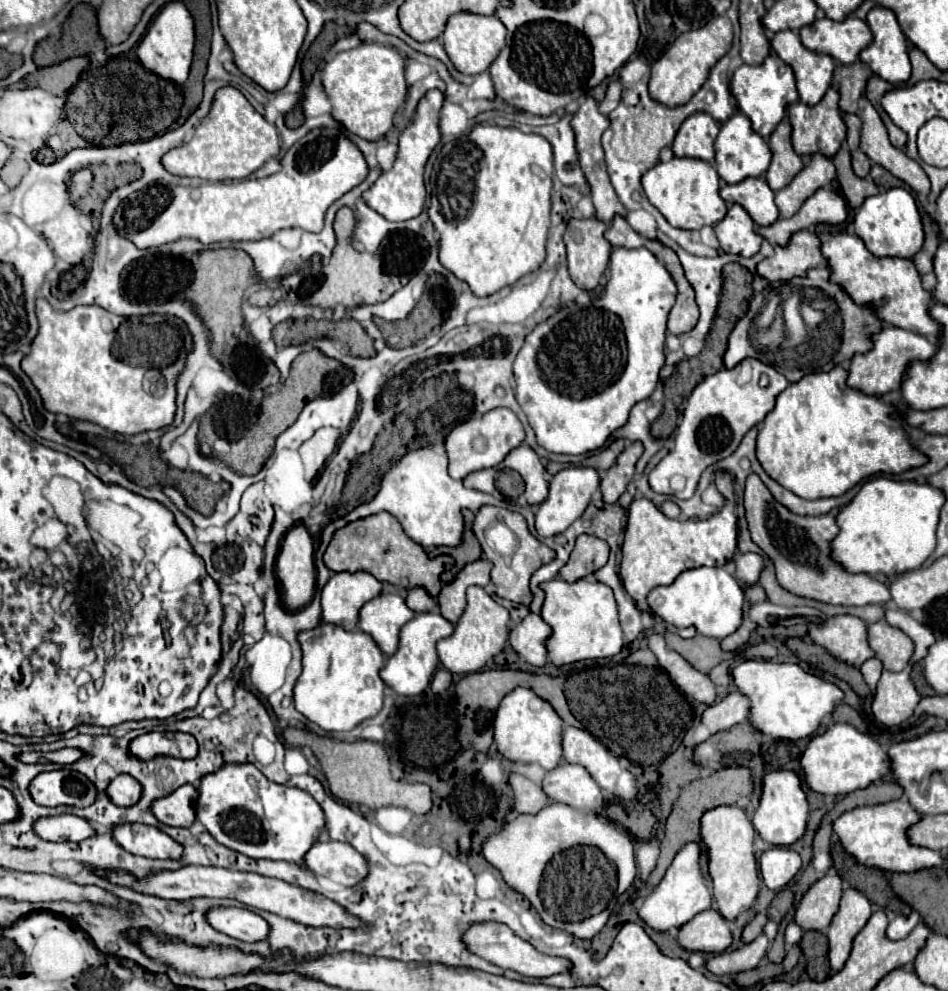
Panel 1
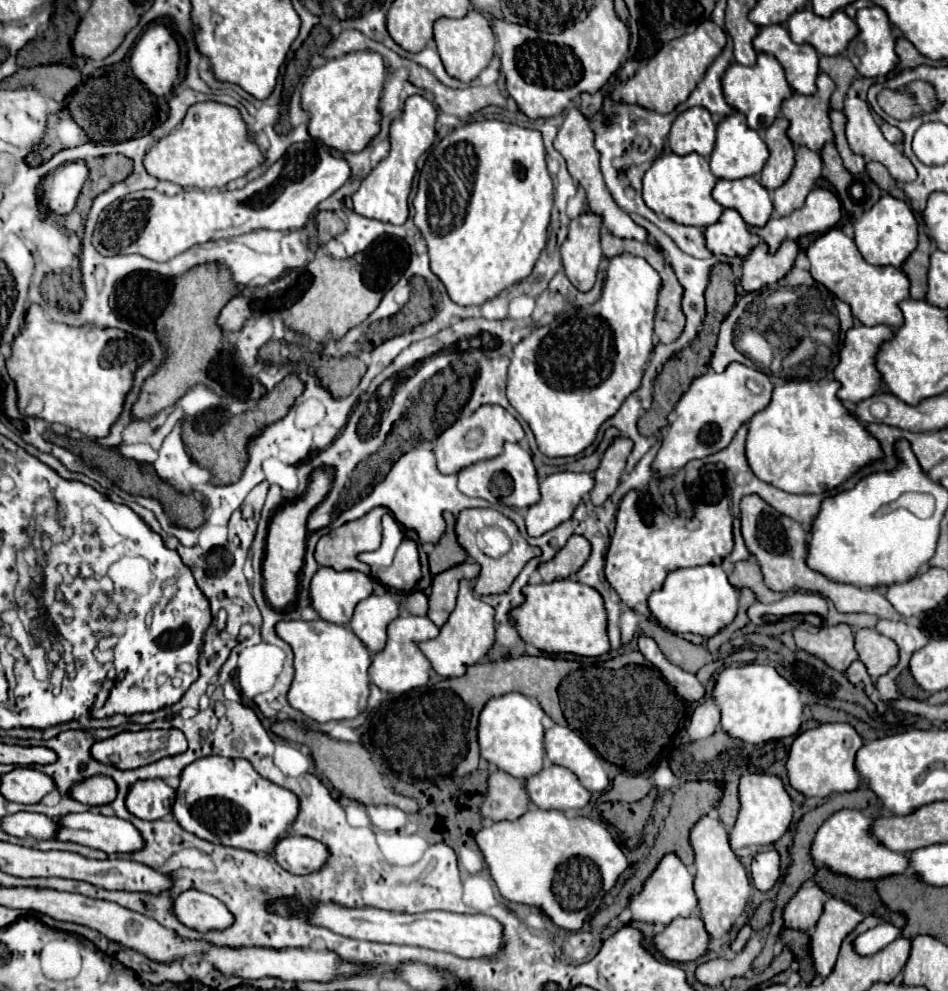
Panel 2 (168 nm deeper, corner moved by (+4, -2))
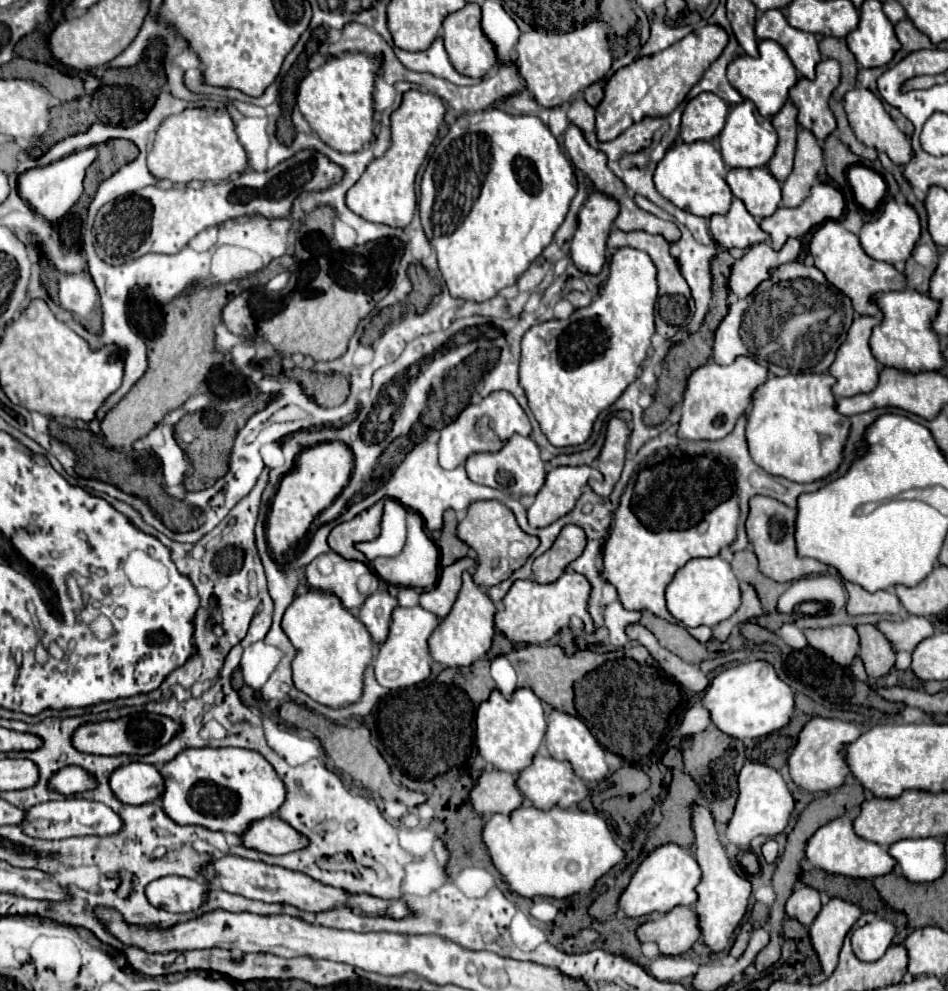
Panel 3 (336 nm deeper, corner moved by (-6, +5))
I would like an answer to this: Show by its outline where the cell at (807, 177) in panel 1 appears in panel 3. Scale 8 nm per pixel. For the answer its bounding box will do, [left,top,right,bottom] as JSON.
[782,130,824,208]

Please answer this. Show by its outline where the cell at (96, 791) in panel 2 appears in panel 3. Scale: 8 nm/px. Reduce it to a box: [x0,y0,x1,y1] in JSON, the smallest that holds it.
[50,766,94,796]

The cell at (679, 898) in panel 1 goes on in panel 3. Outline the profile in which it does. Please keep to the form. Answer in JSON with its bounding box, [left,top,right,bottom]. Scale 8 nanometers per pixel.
[618,844,702,918]

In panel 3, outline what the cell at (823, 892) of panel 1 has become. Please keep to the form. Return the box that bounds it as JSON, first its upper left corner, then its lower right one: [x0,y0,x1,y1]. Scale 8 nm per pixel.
[786,884,822,926]

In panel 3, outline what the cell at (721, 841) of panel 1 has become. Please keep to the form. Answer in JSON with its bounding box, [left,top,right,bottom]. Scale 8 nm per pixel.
[692,804,752,952]

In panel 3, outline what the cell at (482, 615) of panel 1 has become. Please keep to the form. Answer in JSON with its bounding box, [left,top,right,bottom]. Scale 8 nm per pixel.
[428,572,496,668]

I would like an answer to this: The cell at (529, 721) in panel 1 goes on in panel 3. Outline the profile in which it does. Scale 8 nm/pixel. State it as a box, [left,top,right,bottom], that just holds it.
[476,688,546,774]

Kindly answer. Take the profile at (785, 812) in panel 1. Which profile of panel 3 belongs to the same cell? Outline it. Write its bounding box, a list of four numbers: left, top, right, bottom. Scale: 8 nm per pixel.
[726,762,794,848]

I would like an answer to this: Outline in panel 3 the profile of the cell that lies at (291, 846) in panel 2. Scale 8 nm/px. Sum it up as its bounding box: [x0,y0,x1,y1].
[242,816,310,854]

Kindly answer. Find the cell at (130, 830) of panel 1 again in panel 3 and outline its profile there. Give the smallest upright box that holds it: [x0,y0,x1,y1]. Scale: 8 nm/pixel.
[22,798,124,840]

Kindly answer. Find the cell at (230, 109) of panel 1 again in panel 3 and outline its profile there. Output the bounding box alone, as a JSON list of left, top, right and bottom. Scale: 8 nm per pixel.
[148,106,248,182]

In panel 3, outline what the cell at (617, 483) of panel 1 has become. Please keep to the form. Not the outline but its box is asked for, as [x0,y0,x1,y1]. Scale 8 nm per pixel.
[590,418,630,496]

